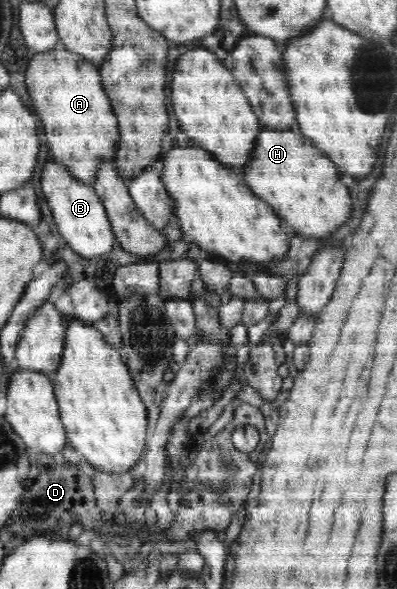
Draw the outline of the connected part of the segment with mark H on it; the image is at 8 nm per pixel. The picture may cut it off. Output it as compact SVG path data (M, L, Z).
M263 127L257 140L253 161L250 161L243 169L245 184L251 188L253 194L257 194L267 202L275 213L286 221L287 225L291 225L298 235L307 240L316 241L321 237L330 237L336 233L336 230L349 220L349 215L353 212L349 189L345 185L341 187L341 172L338 170L338 165L329 157L323 157L321 151L309 143L309 138L297 133L296 129L278 131Z

